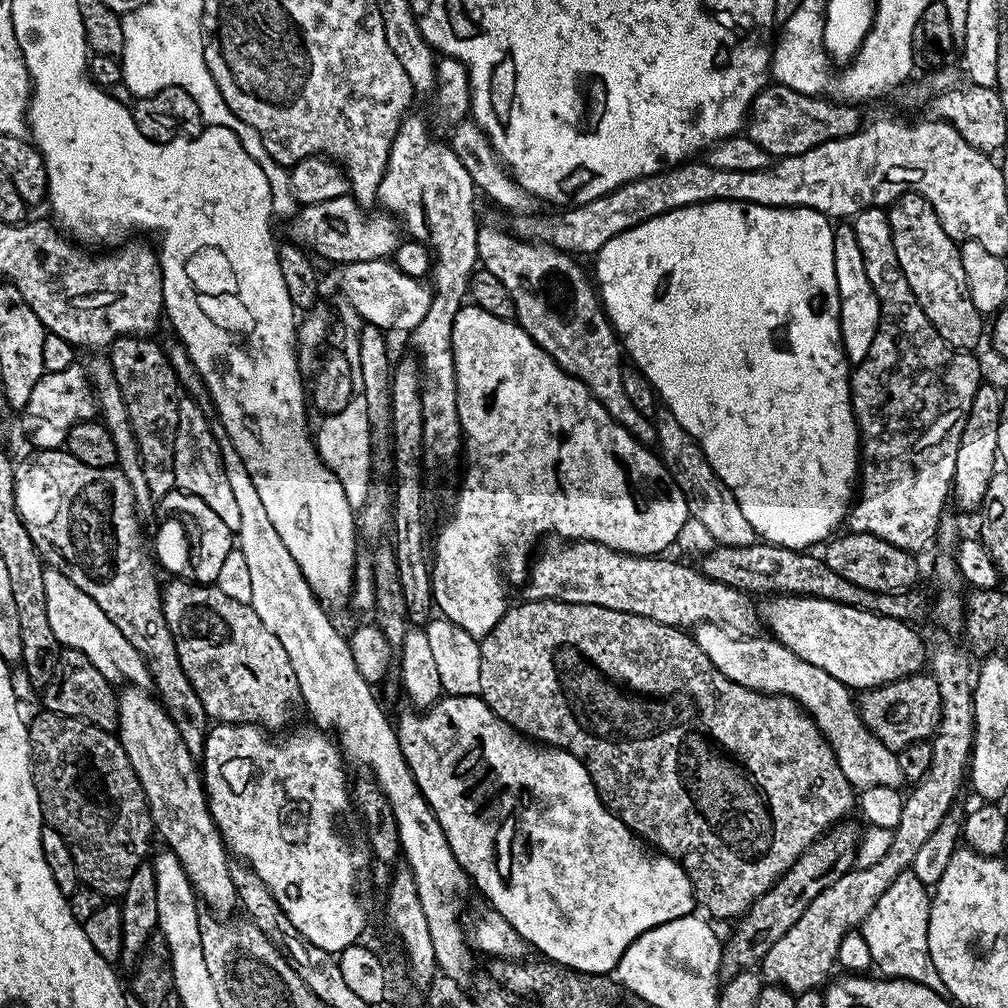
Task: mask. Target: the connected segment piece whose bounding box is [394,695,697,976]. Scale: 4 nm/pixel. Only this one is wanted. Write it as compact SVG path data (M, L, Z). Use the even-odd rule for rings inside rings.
M449 696L436 701L431 708L411 710L395 721L396 737L400 740L400 749L418 782L418 790L426 798L430 810L434 810L434 818L442 826L446 834L446 842L456 855L456 860L464 867L469 881L489 900L491 911L496 912L522 937L529 949L537 948L545 961L559 964L562 968L571 968L581 974L603 976L615 973L622 954L626 954L626 946L637 940L642 933L654 926L662 926L674 918L693 915L697 907L696 895L692 893L692 883L688 872L676 860L653 850L645 841L639 839L626 825L611 812L600 800L598 790L586 770L586 766L574 754L561 748L545 746L533 742L518 728L511 728L502 718L490 710L490 706L479 696Z

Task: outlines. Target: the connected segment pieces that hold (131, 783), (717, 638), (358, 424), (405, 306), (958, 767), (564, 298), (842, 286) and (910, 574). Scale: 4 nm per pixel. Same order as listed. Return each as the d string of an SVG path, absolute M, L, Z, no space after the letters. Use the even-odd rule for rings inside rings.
M41 710L28 726L30 750L32 751L32 777L38 790L40 809L45 825L58 834L70 846L74 866L78 866L81 885L93 888L105 898L120 898L134 878L134 870L145 863L148 843L154 840L154 829L146 794L126 750L120 744L119 735L100 729L88 721Z
M697 624L694 628L694 635L698 646L702 646L702 654L706 654L706 658L710 658L710 662L714 662L714 666L718 666L718 670L722 670L722 674L726 674L726 678L755 692L765 692L768 696L788 696L795 700L812 717L818 730L827 738L828 745L834 750L842 774L846 774L853 789L899 789L905 783L902 768L898 766L896 752L887 748L883 739L868 729L861 709L852 701L853 693L845 684L838 682L838 678L830 678L830 674L826 674L826 670L818 670L818 666L810 666L810 662L806 662L806 658L798 658L798 654L790 651L785 644L775 638L769 638L767 635L764 635L765 637L760 636L761 634L741 636L733 632L731 628L724 627L723 624Z
M356 394L344 410L325 415L320 421L314 436L316 451L319 452L324 465L342 482L342 490L346 490L346 500L353 510L359 510L366 502L367 494L374 483L372 470L371 430L366 412L366 400L363 395Z
M391 259L346 263L339 265L336 272L334 278L337 286L353 310L364 318L362 320L365 325L372 325L388 332L390 330L407 333L422 322L430 308L431 287L421 280L403 274Z
M940 642L929 649L928 670L938 683L939 696L942 698L940 724L930 742L930 770L903 799L900 820L891 831L889 846L887 843L879 860L869 867L855 867L842 874L842 878L828 889L822 890L812 900L811 907L803 911L802 918L798 918L798 922L794 922L794 926L790 926L790 930L786 930L786 934L774 942L774 946L770 946L758 965L769 985L793 994L820 988L829 979L828 971L837 967L839 944L843 936L861 927L893 880L911 867L919 847L951 813L952 802L968 772L975 734L972 668L970 672L969 655L961 648L950 642Z
M481 223L478 227L478 254L486 271L494 274L494 278L499 278L502 286L510 290L510 298L514 298L516 307L516 323L526 330L526 334L530 334L530 338L534 338L536 344L542 346L542 350L546 350L546 354L550 354L550 358L554 358L554 362L558 362L562 370L588 387L610 418L617 420L641 444L651 445L656 438L656 425L642 414L642 410L634 410L634 402L626 398L626 389L622 386L622 345L604 313L604 306L589 273L587 276L572 261L575 259L571 255L559 252L551 244L522 240L511 231L503 232L492 224Z
M840 222L835 225L832 241L834 242L834 274L838 278L838 298L840 299L840 337L844 343L844 352L853 365L860 364L874 342L874 334L880 321L881 293L872 285L870 270L862 262L862 246L854 234L851 223Z
M845 531L845 536L836 534L823 545L822 557L839 577L860 586L865 590L882 592L902 592L911 589L916 583L920 568L916 565L917 557L902 550L882 538L869 532Z

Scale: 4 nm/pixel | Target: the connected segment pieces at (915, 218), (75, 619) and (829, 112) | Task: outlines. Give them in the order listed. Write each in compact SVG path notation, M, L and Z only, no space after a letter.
M904 192L887 209L890 234L894 238L894 254L898 254L898 269L904 272L907 291L922 306L926 318L938 330L946 343L957 350L975 349L980 335L985 335L985 317L974 306L962 271L962 258L957 241L942 230L934 206L922 194Z
M45 567L43 585L46 586L46 611L50 620L50 627L54 632L59 645L65 649L81 651L102 672L108 681L115 681L116 672L122 679L128 680L129 685L143 685L149 675L148 665L145 664L142 654L126 642L126 634L102 614L102 606L90 598L90 594L82 594L66 574L57 568Z
M775 82L769 83L752 100L751 109L746 117L747 136L754 142L758 142L758 146L762 146L762 150L766 150L769 157L783 158L802 154L827 140L837 140L843 136L849 136L862 126L860 112L856 109L859 107L855 103L837 102L831 98L825 98L823 95L820 95L821 97L812 95L808 92L790 90Z

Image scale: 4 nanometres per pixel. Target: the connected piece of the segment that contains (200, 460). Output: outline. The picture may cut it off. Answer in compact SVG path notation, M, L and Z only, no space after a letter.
M192 398L181 399L178 410L178 434L174 438L174 478L176 488L181 492L194 494L202 498L233 534L238 533L238 506L234 502L234 493L230 491L230 482L226 482L226 470L220 461L220 441L212 433L213 421L199 408Z

